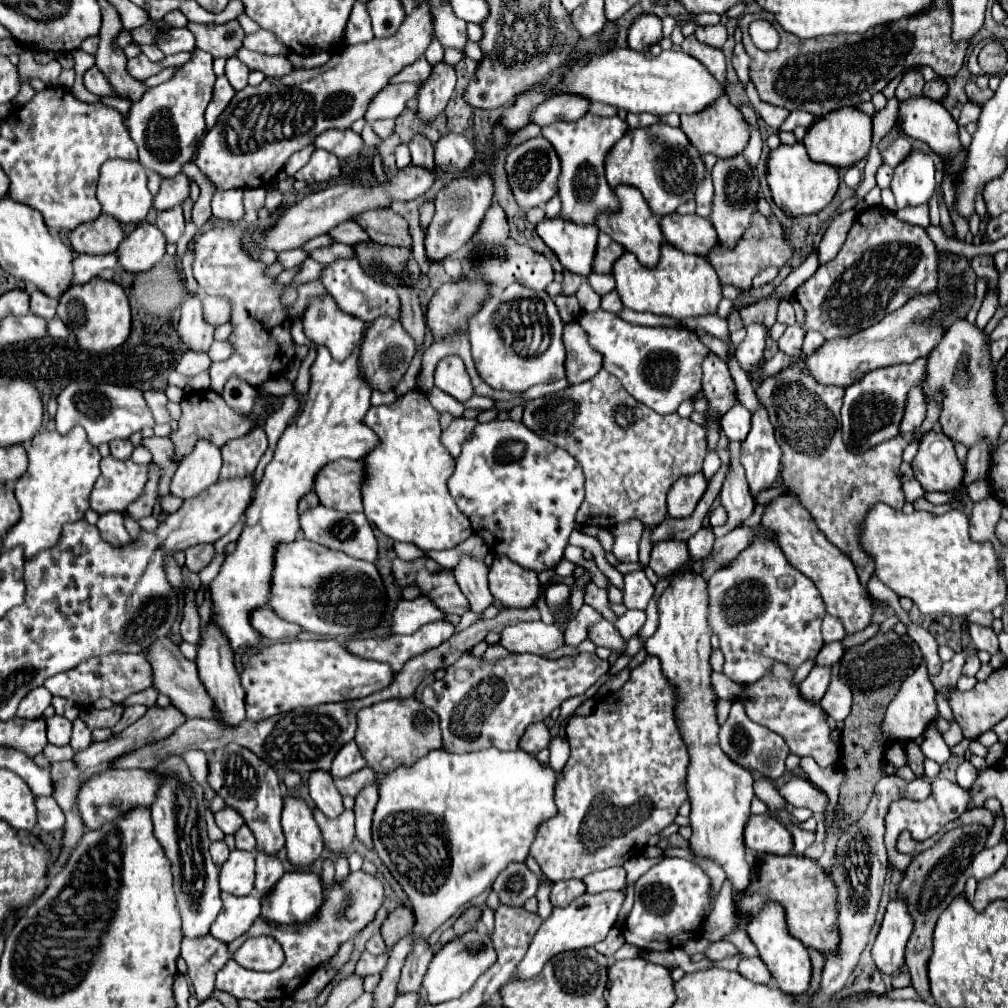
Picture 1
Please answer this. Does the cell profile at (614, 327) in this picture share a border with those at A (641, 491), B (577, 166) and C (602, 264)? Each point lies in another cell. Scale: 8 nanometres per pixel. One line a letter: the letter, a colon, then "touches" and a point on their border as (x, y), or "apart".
A: touches (634, 397)
B: apart
C: apart

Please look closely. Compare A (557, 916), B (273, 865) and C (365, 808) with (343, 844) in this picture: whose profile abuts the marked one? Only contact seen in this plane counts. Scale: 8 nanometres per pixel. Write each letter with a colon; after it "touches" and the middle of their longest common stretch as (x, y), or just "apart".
A: apart
B: apart
C: touches (354, 824)

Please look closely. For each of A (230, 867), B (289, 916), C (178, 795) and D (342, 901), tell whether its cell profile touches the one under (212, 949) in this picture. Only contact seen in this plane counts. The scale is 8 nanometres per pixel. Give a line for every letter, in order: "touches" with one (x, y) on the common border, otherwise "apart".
A: apart
B: apart
C: touches (195, 937)
D: touches (223, 966)

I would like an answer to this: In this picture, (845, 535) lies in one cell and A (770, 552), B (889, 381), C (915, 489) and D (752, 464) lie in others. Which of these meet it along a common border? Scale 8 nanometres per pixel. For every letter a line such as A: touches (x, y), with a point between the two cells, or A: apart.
A: apart
B: touches (843, 440)
C: touches (903, 492)
D: touches (774, 434)

